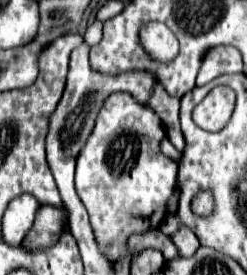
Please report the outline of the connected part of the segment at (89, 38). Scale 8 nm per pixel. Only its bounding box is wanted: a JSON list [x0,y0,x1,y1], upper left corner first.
[84,23,102,47]

